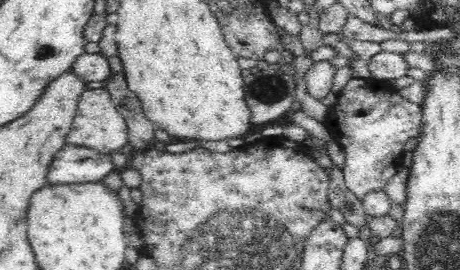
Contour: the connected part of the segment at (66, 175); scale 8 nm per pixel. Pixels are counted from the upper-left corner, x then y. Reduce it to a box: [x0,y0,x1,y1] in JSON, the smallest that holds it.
[46,144,113,185]

